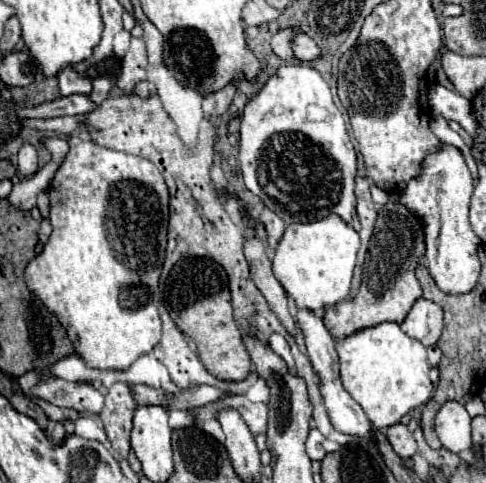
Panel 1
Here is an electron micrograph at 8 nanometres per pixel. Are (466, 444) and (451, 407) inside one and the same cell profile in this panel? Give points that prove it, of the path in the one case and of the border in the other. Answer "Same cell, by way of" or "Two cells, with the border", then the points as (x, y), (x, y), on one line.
Same cell, by way of (455, 433)

